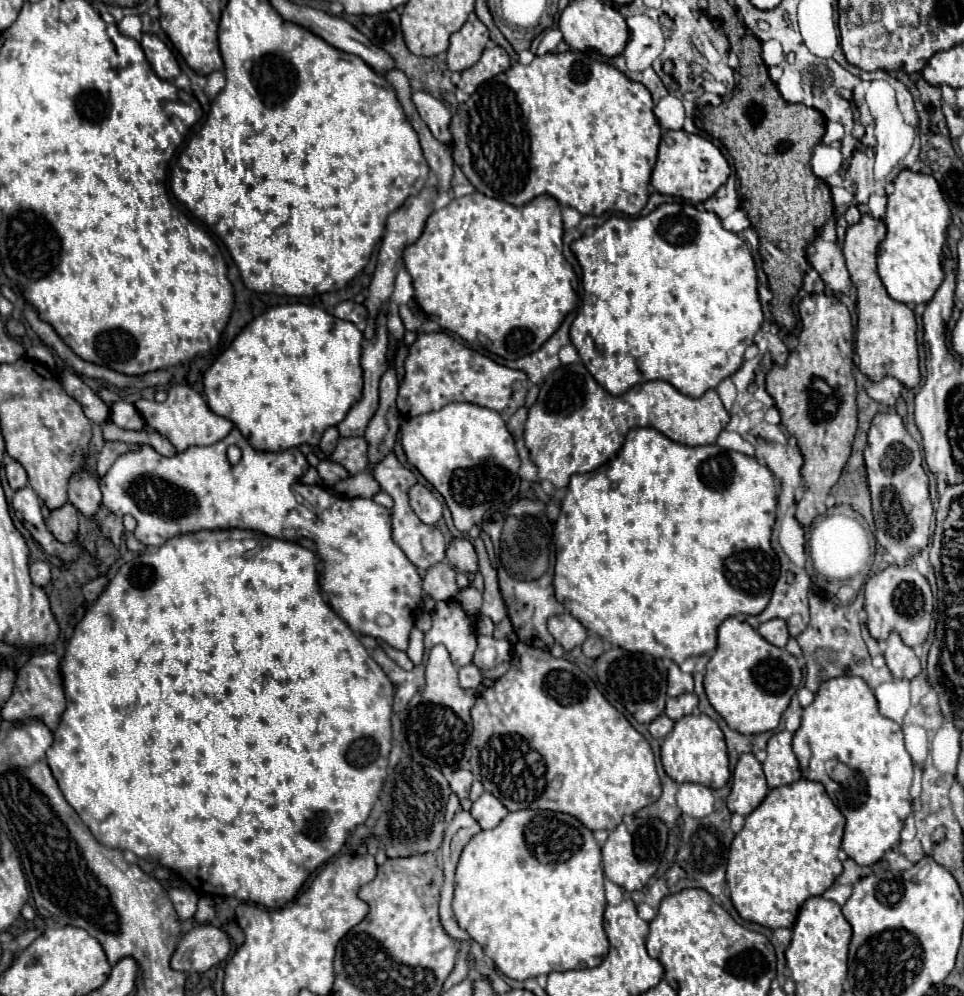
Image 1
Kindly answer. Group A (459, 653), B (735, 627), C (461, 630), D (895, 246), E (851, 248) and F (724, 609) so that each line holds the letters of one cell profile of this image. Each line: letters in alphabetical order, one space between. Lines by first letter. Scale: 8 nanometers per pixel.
A C
B
D
E
F

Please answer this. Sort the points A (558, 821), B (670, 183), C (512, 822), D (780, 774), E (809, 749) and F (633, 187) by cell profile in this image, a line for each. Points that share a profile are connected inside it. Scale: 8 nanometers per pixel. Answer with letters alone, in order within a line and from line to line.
A C
B
D
E
F

